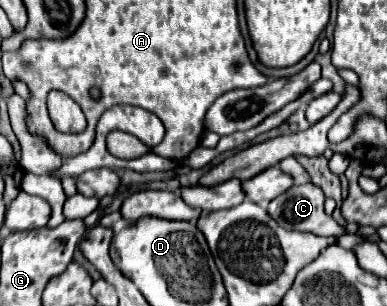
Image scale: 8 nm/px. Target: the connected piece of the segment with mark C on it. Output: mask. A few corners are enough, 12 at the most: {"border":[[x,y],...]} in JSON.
{"border":[[294,184],[268,204],[288,230],[316,236],[344,234],[324,212],[324,192]]}

